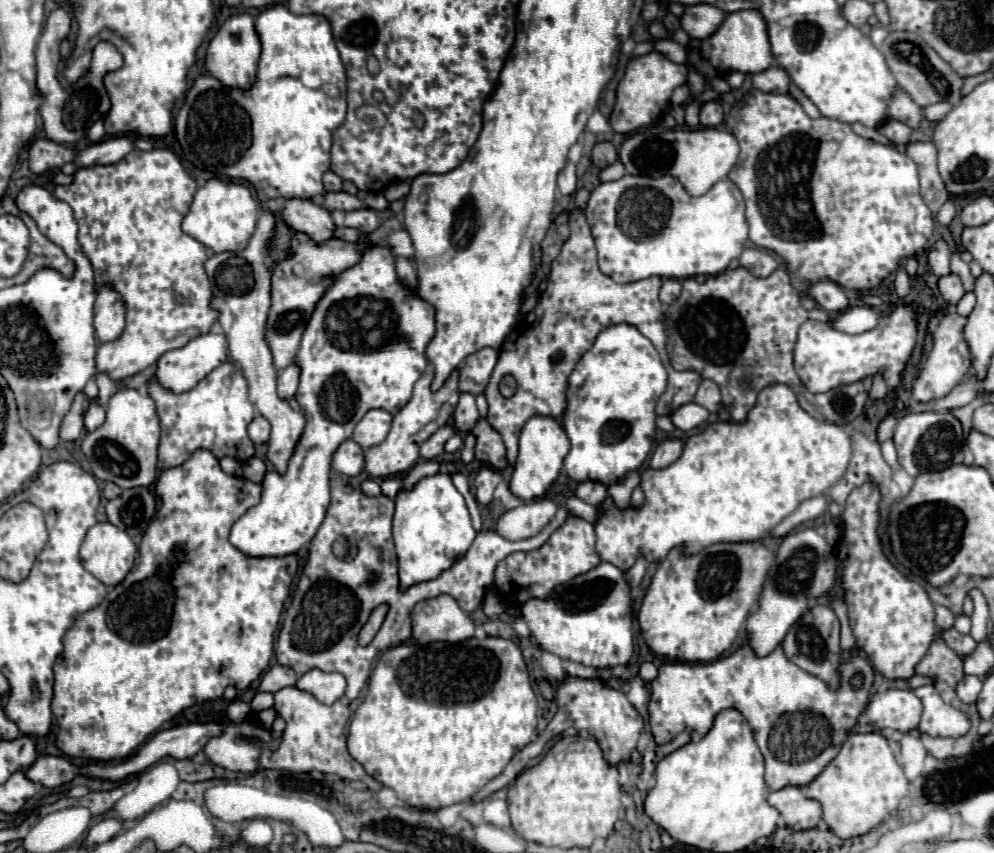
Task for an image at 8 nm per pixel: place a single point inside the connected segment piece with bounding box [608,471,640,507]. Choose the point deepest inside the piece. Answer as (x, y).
(621, 492)

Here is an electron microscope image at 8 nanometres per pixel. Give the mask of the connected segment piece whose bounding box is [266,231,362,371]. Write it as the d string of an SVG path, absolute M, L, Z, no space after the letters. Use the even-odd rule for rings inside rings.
M292 231L292 259L276 261L272 265L272 303L266 323L266 339L272 351L276 371L288 367L298 349L300 337L306 329L306 323L314 311L316 301L322 297L326 287L332 283L332 277L360 261L360 245L346 241L324 241L314 243L308 235Z

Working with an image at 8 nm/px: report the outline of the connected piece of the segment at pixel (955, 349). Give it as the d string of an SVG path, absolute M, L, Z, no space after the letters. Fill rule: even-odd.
M962 315L960 317L944 317L940 321L938 329L934 331L934 347L932 347L928 359L924 361L922 371L914 383L914 389L912 389L912 397L916 401L926 403L926 401L934 401L934 399L948 395L960 383L960 379L968 373L972 357L970 357L966 341L962 337L964 325L966 325L966 317L962 317Z

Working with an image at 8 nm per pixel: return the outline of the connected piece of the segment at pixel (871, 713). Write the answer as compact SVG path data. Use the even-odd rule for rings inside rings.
M886 689L872 695L864 717L880 729L914 731L920 725L920 699L910 689Z

